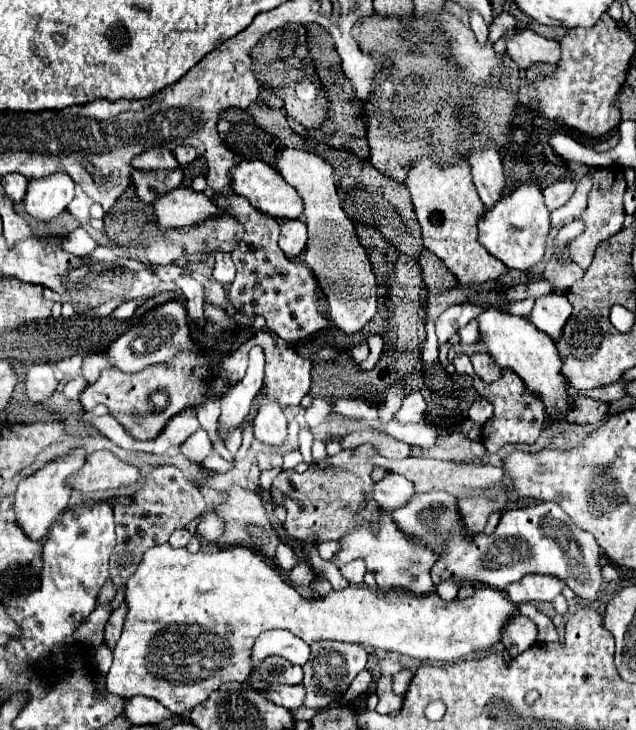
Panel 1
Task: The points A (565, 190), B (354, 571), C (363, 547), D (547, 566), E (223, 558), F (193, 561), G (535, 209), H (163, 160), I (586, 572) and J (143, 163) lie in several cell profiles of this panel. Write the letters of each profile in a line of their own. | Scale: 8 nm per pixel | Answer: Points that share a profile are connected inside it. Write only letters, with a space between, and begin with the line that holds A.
A
B
C
D I
E F
G
H J

